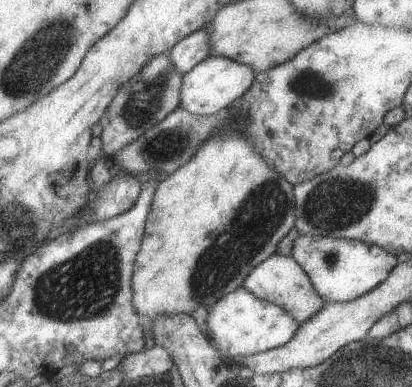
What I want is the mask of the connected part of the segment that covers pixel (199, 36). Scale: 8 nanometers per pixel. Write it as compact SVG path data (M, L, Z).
M202 28L183 37L167 55L171 61L171 67L177 69L175 73L183 75L197 63L206 59L209 56L209 49L211 49L209 37L207 37L207 31Z

